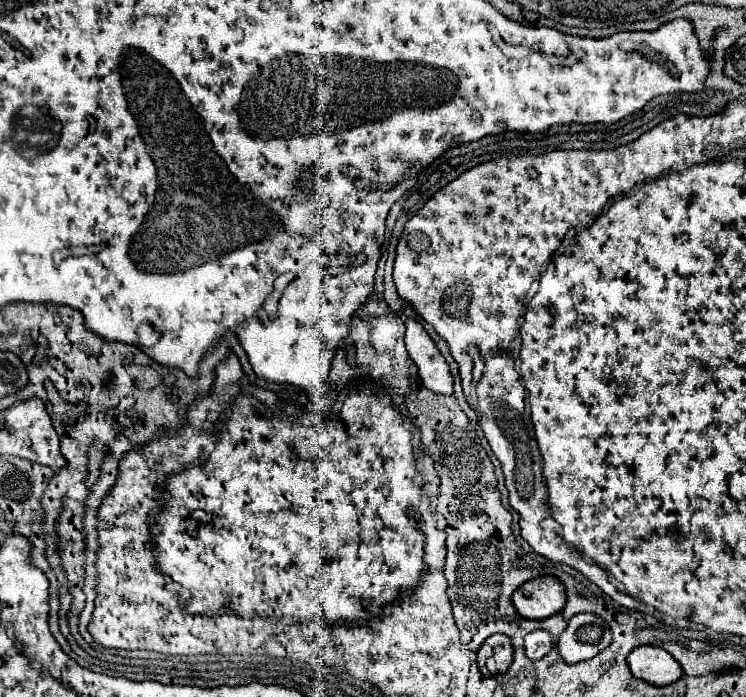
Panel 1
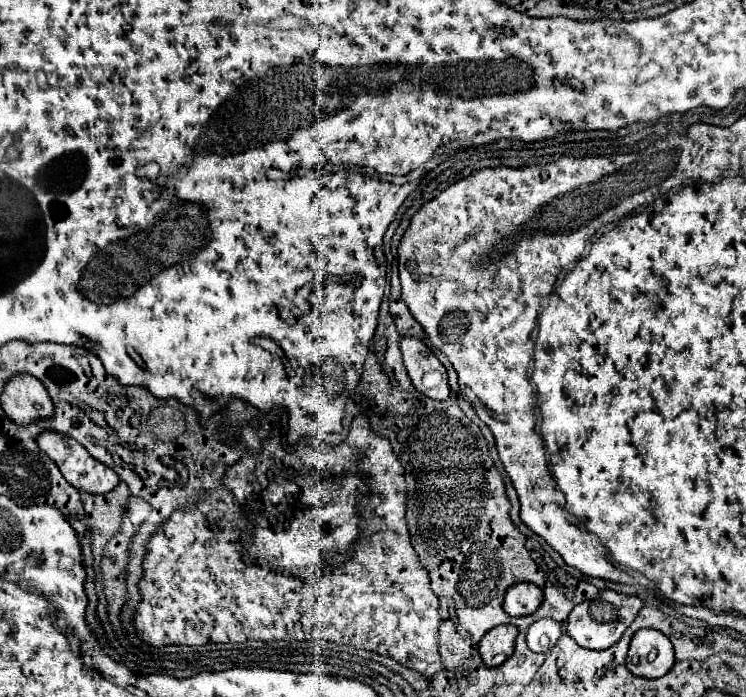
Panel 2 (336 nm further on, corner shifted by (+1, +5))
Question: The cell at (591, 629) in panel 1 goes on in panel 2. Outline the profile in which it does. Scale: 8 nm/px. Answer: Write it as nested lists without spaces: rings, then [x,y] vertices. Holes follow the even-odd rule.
[[[604,589],[600,591],[600,595],[592,601],[584,601],[578,607],[572,609],[570,617],[568,617],[568,625],[566,625],[566,633],[580,645],[586,649],[608,649],[612,647],[622,633],[628,629],[628,625],[634,621],[636,613],[640,611],[644,603],[638,597],[630,597],[630,595],[620,595],[616,591]]]

